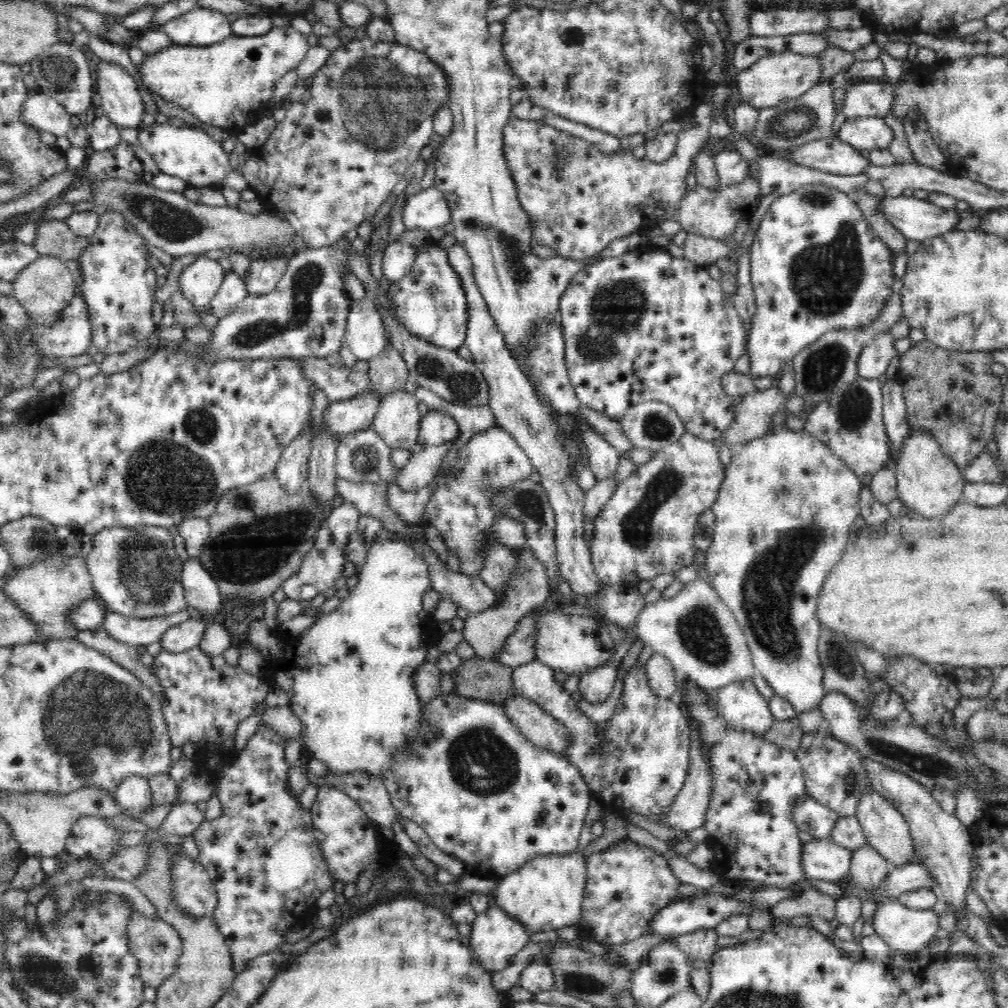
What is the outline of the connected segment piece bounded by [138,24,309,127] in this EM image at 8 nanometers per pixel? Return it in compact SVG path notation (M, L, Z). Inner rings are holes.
M292 25L272 26L263 35L230 35L227 39L208 46L178 45L170 43L167 48L148 54L142 66L138 66L140 82L150 93L156 93L170 103L194 114L202 124L222 126L222 118L232 118L234 112L252 114L258 112L262 104L273 101L276 82L292 69L298 68L304 60L309 44L307 37Z

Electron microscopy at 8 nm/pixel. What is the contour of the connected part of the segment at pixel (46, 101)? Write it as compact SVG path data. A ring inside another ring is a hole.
M31 91L22 104L20 119L26 127L65 136L72 128L71 115L54 98L41 91Z

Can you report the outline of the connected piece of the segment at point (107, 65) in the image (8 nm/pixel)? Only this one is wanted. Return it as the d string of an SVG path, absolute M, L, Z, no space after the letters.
M99 60L98 68L94 70L95 93L100 96L102 109L117 127L133 128L140 132L143 129L142 119L145 112L142 96L138 92L136 80L132 78L120 64Z

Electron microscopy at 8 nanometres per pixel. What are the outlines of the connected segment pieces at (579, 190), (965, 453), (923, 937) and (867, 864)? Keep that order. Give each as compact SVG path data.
M708 103L700 104L695 110L695 119L698 126L684 132L679 132L678 143L674 154L664 162L638 159L632 149L622 148L614 154L604 154L593 144L582 138L572 136L548 126L541 121L520 120L513 117L508 120L503 131L503 153L516 183L519 202L522 209L534 221L533 242L548 245L556 249L556 256L574 260L588 259L593 263L600 258L597 255L606 248L614 238L628 235L631 232L645 232L658 226L661 219L675 220L680 200L684 200L684 192L688 192L686 175L693 168L692 158L706 146L709 137L709 128L713 122L712 108Z
M930 340L913 343L908 350L899 354L899 368L896 379L902 385L908 424L913 431L929 432L939 441L943 452L960 468L972 464L973 459L986 450L985 446L994 439L997 414L1000 410L999 401L1004 388L1004 379L991 370L993 363L990 351L951 351L942 348Z
M886 899L877 903L872 924L875 933L884 938L884 941L892 947L892 950L907 952L912 960L917 958L917 954L922 948L928 948L930 941L934 938L938 925L938 915L932 909L925 911L910 909L900 903L898 899Z
M867 842L851 851L851 862L848 880L868 891L879 887L894 867Z

